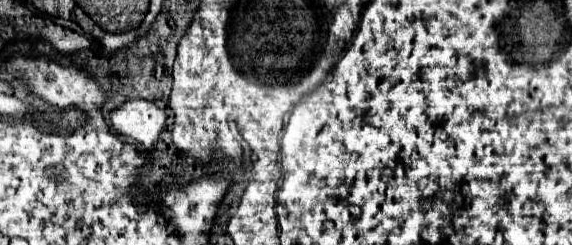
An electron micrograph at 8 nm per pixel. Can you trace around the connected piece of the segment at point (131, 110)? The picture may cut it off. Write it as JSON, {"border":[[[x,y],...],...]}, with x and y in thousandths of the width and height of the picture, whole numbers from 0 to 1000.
{"border":[[[226,408],[208,449],[194,457],[191,482],[208,547],[226,547],[226,563],[260,604],[288,522],[292,465],[260,408]]]}

